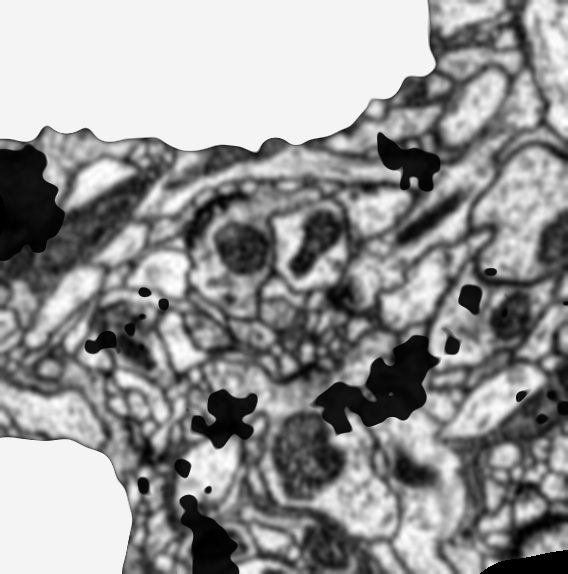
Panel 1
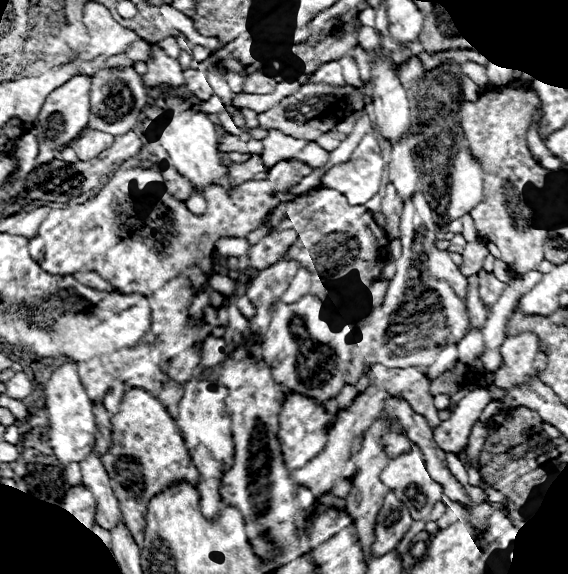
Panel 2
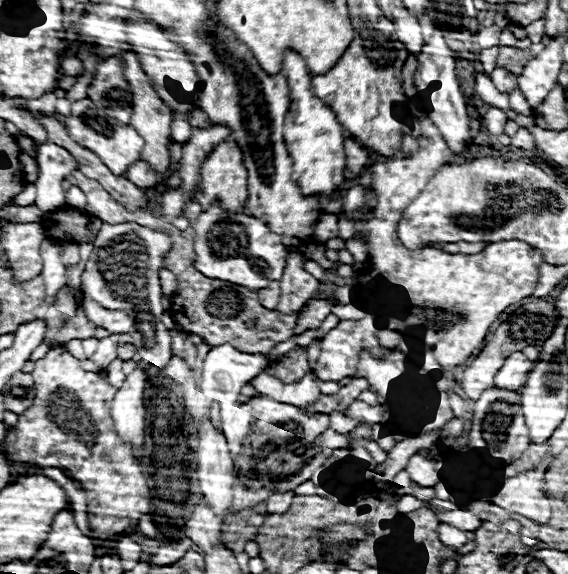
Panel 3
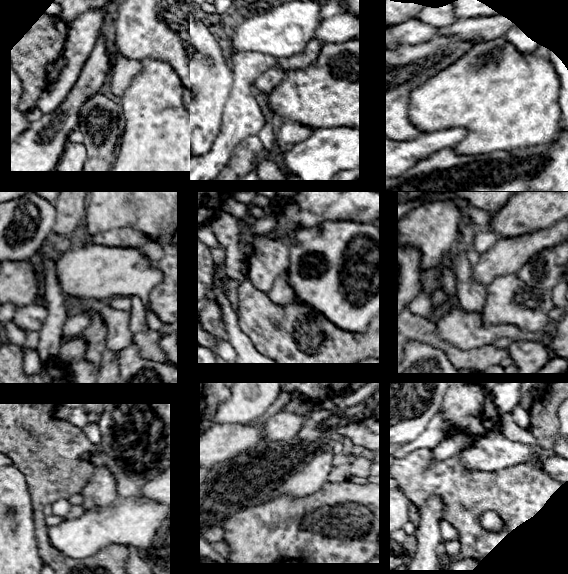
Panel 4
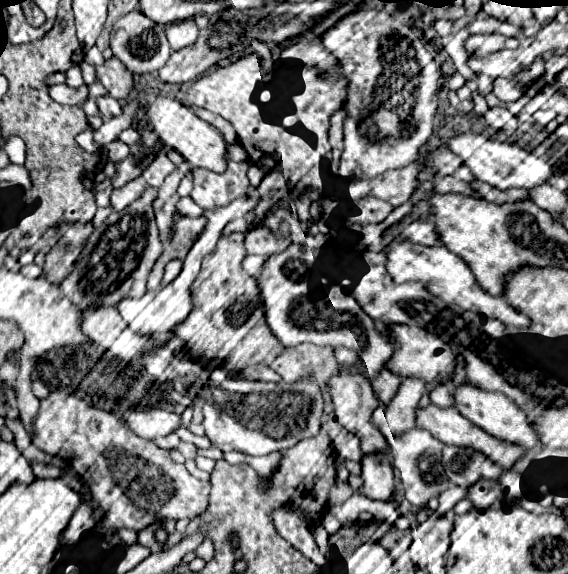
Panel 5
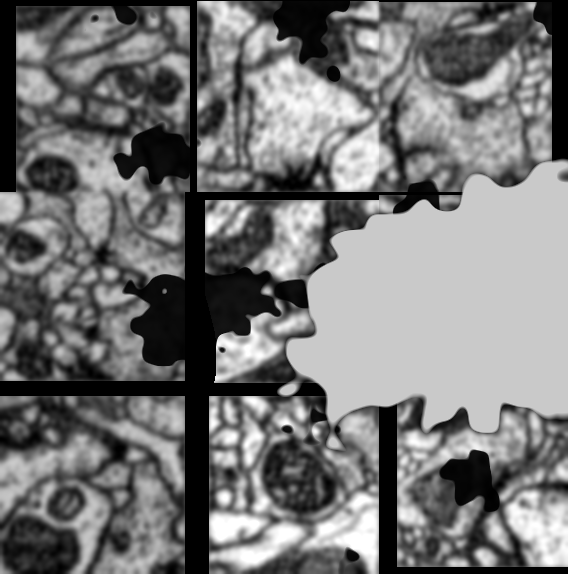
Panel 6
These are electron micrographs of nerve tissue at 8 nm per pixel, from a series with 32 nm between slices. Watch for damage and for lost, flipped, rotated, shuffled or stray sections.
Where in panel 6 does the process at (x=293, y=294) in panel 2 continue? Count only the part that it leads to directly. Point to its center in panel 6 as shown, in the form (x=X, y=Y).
(x=121, y=498)

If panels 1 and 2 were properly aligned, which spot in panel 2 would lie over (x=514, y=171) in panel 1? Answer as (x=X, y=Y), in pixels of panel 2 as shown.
(x=247, y=564)

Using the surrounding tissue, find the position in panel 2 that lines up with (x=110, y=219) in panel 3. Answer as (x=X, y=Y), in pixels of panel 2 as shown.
(x=415, y=373)

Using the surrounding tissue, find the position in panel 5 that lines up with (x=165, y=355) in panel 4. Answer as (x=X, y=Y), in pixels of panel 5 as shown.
(x=166, y=220)

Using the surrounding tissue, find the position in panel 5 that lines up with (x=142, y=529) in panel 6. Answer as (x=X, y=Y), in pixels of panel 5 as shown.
(x=219, y=302)

